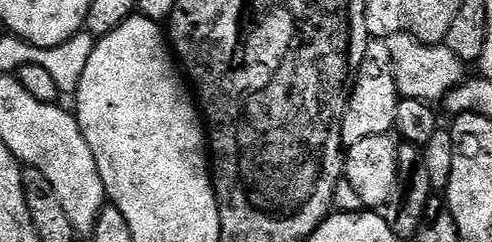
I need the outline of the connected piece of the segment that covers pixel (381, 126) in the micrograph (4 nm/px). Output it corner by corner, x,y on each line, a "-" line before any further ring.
372,38
365,49
363,64
351,88
351,100
347,103
347,112
343,118
343,142
347,147
365,141
365,137
391,135
395,130
397,105
400,93
395,84
395,74
391,71
389,45
385,39

